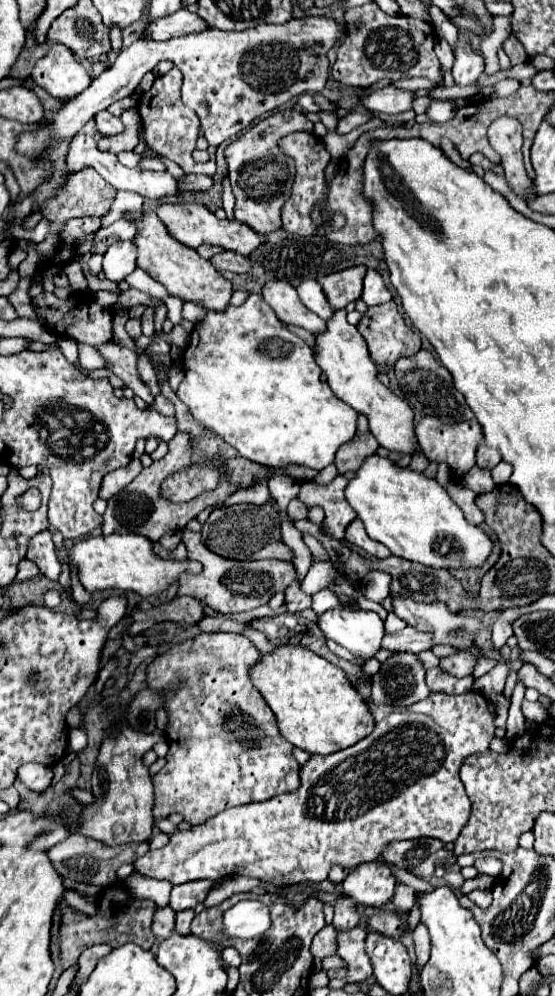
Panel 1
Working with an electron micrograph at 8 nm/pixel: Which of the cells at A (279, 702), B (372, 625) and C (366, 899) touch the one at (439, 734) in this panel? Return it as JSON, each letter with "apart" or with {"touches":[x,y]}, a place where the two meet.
{"A":{"touches":[355,742]},"B":"apart","C":{"touches":[364,862]}}

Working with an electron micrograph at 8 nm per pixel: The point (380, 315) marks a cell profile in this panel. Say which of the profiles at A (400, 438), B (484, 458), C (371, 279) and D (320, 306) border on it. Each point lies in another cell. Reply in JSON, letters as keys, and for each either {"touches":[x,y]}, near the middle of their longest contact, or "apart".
{"A":{"touches":[366,345]},"B":"apart","C":{"touches":[380,304]},"D":"apart"}

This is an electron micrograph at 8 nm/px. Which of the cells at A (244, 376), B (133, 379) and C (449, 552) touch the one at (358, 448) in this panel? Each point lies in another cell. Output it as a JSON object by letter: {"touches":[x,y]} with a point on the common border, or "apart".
{"A":{"touches":[348,440]},"B":"apart","C":{"touches":[363,460]}}

